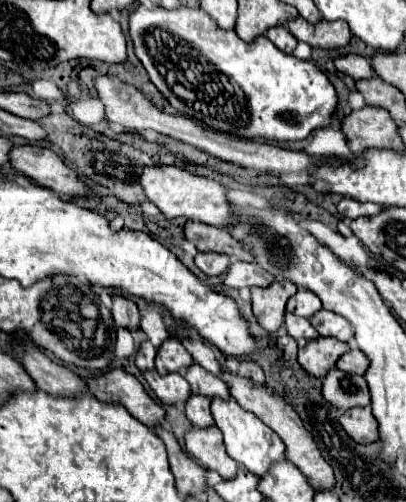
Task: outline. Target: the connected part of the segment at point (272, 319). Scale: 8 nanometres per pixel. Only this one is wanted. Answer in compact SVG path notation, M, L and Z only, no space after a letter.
M288 279L274 281L270 287L260 289L252 287L252 313L258 319L260 327L268 333L274 333L284 323L284 307L286 301L296 293L296 285Z

